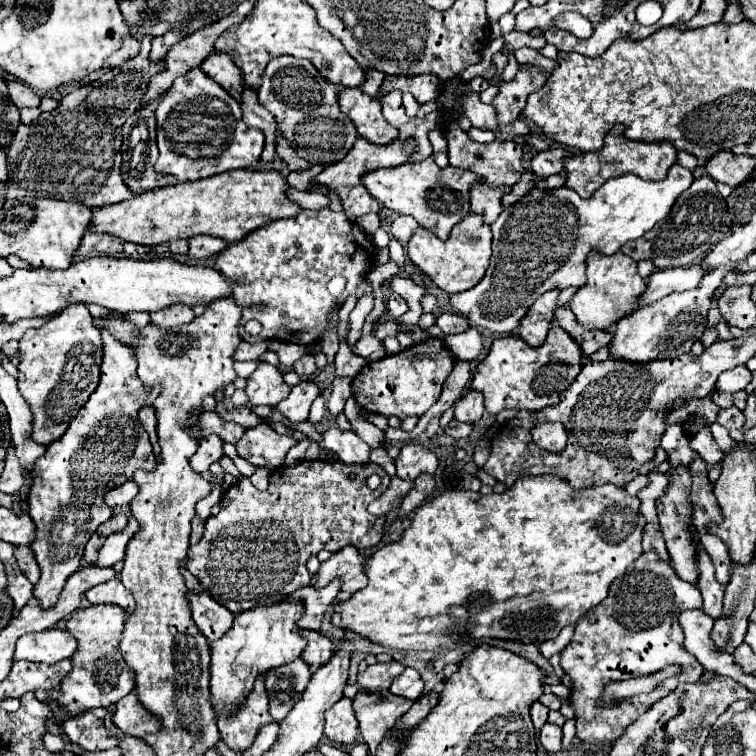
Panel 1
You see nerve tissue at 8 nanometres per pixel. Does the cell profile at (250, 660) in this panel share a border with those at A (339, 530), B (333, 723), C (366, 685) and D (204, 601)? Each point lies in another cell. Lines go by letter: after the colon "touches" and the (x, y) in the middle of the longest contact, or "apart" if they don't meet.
A: touches (261, 605)
B: apart
C: apart
D: touches (227, 632)

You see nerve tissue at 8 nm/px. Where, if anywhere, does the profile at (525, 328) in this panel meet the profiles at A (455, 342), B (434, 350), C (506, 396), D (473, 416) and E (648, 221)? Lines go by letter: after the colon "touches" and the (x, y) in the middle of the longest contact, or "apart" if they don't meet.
A: apart
B: apart
C: touches (541, 344)
D: apart
E: touches (533, 302)

